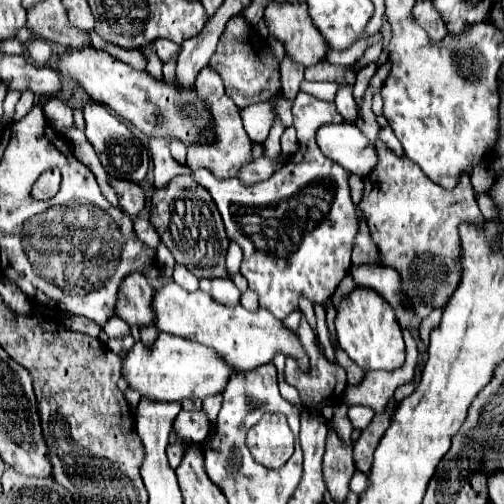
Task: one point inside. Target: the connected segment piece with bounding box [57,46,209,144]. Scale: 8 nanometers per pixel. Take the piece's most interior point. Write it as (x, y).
(156, 108)

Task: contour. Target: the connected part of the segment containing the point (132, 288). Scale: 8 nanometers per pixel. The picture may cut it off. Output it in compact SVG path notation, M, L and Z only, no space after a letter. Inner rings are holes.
M141 272L127 274L127 278L123 278L119 286L115 312L127 324L137 324L137 326L151 324L155 320L155 316L151 314L151 298L153 298L153 288L149 286L147 278Z

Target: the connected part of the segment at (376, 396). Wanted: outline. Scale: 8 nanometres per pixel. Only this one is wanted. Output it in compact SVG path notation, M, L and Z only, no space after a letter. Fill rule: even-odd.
M402 329L402 334L406 346L403 368L397 368L393 372L383 372L383 370L367 372L359 384L355 386L349 384L343 396L343 402L347 406L357 406L357 404L371 406L377 414L379 410L383 410L383 402L387 402L387 398L393 396L397 386L413 380L413 370L419 355L417 342L408 329Z

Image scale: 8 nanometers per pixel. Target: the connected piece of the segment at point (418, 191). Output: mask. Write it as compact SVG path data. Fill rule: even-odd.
M375 142L375 150L379 160L369 176L363 178L363 198L357 206L381 252L383 266L395 268L403 276L409 306L417 318L425 318L433 308L447 304L459 282L459 270L455 270L455 258L459 256L459 222L483 222L483 216L467 174L459 176L453 190L445 190L427 178L415 162L407 156L397 156L383 142Z

